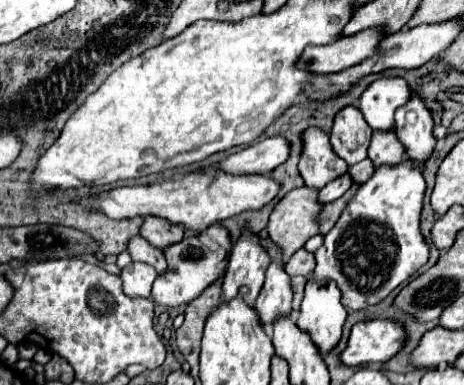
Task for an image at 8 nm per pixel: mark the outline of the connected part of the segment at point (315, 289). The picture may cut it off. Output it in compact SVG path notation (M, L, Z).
M310 277L300 305L298 325L310 333L320 353L330 351L340 341L346 315L338 285Z

